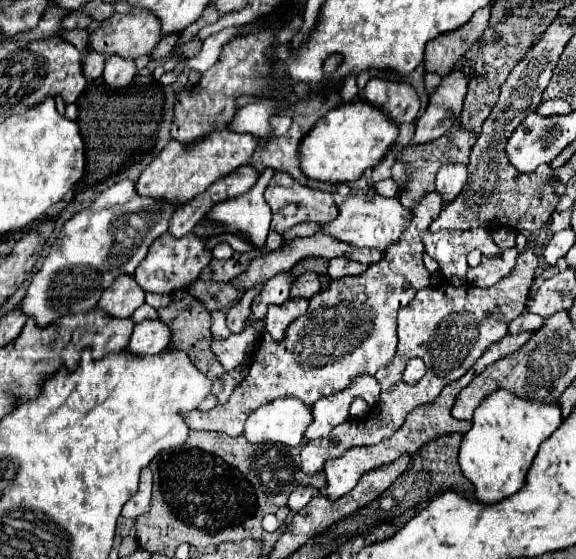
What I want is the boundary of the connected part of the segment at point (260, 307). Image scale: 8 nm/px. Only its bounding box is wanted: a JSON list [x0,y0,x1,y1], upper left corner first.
[246,270,296,328]

